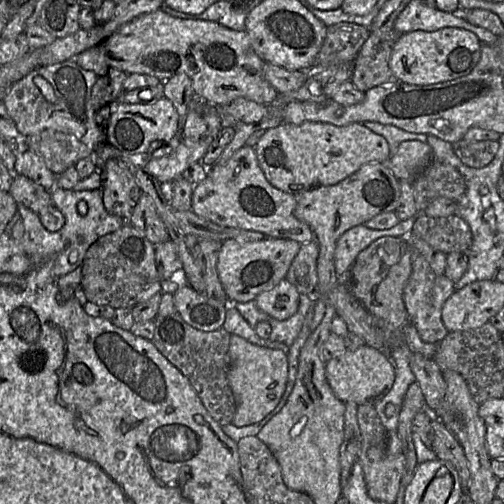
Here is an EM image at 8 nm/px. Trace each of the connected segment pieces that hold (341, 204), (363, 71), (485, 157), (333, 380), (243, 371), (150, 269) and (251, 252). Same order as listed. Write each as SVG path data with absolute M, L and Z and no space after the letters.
M368 163L335 185L309 189L295 196L295 215L312 229L314 241L319 246L318 291L321 295L328 295L339 278L333 258L336 241L353 227L380 214L394 212L400 200L400 181L385 163Z
M395 28L390 32L370 31L354 62L350 78L360 91L376 86L394 84L398 81L389 67L393 44L402 35Z
M460 140L452 143L452 148L456 157L462 164L471 168L487 166L494 159L499 147L499 142L495 140Z
M363 345L326 362L325 376L331 390L342 402L375 405L392 388L395 382L395 367L385 352Z
M231 335L229 354L228 381L236 403L232 425L245 427L256 424L276 408L285 392L288 379L287 352L260 347L240 336Z
M131 224L100 237L88 248L80 265L80 286L87 300L114 309L135 306L139 302L139 295L148 286L162 281L156 268L155 248L144 233Z
M270 238L265 240L238 242L227 240L221 243L217 261L217 272L229 303L247 303L273 289L285 279L289 267L298 254L301 243Z

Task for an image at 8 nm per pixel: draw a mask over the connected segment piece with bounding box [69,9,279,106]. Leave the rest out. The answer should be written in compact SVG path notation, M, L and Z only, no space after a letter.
M161 9L138 17L99 45L81 52L69 61L75 62L84 70L95 73L98 77L106 75L110 69L118 69L126 74L151 75L161 82L180 74L186 74L192 80L196 94L218 106L225 106L237 98L246 98L271 106L279 97L277 91L264 77L265 61L254 50L246 30L232 30L213 21L180 19Z

